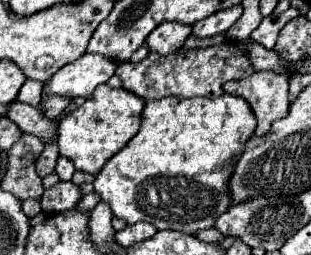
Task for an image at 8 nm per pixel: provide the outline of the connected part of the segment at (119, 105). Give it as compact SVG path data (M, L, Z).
M108 84L98 86L90 100L72 110L68 116L60 118L60 154L66 154L74 162L76 170L98 174L106 160L110 160L110 156L122 150L128 144L128 140L140 130L144 106L146 102L142 98L130 94L124 88L110 88Z

